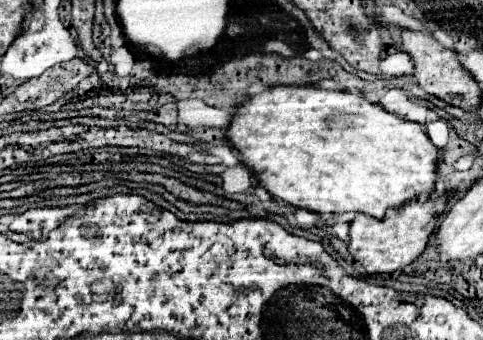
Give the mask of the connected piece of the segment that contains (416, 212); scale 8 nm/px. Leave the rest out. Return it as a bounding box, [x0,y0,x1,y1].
[349,190,451,274]

